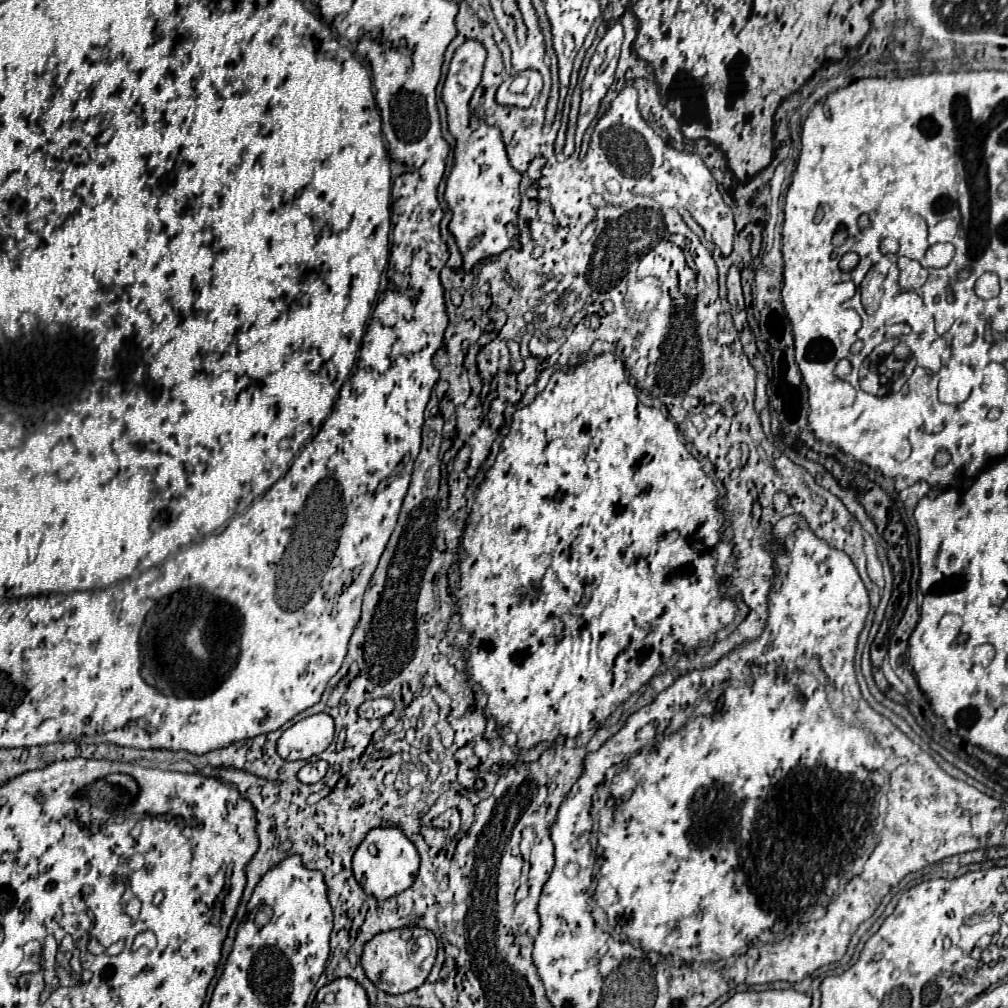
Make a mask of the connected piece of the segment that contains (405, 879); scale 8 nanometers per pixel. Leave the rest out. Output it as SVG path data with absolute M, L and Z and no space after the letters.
M378 827L378 829L372 829L356 849L352 867L360 887L368 895L382 901L382 899L400 895L412 885L420 867L420 855L412 845L412 841L408 841L408 837L398 827Z

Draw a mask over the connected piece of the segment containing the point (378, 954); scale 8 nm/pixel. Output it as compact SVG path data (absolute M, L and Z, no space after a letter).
M386 931L386 933L378 933L372 941L366 943L364 947L364 955L362 955L362 967L368 975L368 979L382 989L388 995L402 995L408 993L412 989L418 989L420 985L424 985L424 981L428 979L432 965L434 965L434 955L430 959L426 959L422 965L416 965L414 961L410 961L408 951L406 951L406 941L402 939L400 931Z

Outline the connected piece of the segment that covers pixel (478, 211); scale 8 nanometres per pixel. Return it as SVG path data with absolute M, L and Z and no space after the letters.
M464 41L452 57L450 71L442 89L442 99L448 107L448 129L456 139L454 165L446 181L446 203L452 211L448 223L450 233L462 253L462 271L472 271L488 257L500 255L510 247L520 249L518 241L518 209L520 209L520 179L522 175L510 165L506 147L498 127L486 125L486 121L470 113L468 101L474 89L480 85L482 69L486 61L486 49L480 41Z

